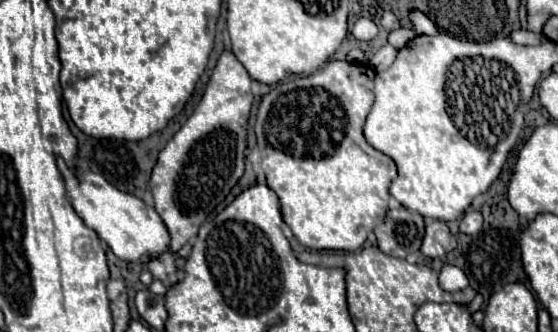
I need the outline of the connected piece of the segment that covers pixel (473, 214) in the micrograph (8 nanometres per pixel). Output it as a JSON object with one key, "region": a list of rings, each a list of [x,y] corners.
{"region":[[[468,211],[460,221],[460,231],[466,235],[476,235],[482,229],[482,215],[480,211]]]}

